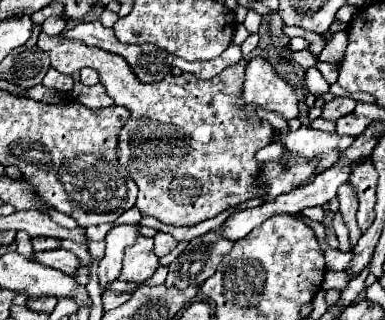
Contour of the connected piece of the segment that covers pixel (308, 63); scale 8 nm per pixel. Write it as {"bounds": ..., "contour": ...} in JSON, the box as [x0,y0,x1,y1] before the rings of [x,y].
{"bounds":[281,47,317,69],"contour":[[[281,47],[281,51],[287,55],[287,59],[289,61],[293,61],[293,63],[299,63],[299,65],[303,65],[305,69],[307,67],[315,67],[315,63],[317,63],[317,57],[311,53],[311,51],[291,51],[289,47]]]}

